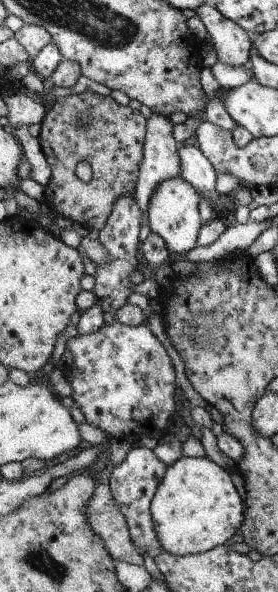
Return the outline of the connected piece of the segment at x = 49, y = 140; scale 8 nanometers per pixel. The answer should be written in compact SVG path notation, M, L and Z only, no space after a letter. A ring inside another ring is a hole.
M91 91L58 97L45 113L40 123L37 141L44 155L44 160L50 168L50 178L44 187L44 198L39 204L46 204L46 208L55 216L62 216L84 226L86 229L100 230L104 226L112 210L116 198L130 194L134 190L138 176L138 168L142 162L142 144L144 140L145 119L140 111L126 106L119 106L109 96L103 96ZM86 161L91 166L91 180L81 182L74 173L78 162Z

